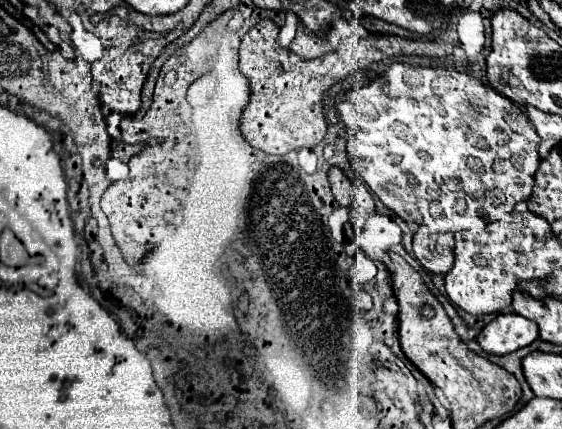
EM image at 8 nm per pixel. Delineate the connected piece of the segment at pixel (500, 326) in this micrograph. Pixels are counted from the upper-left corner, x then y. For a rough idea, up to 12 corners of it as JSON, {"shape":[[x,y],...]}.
{"shape":[[518,313],[490,321],[476,341],[508,355],[538,339],[538,325]]}

